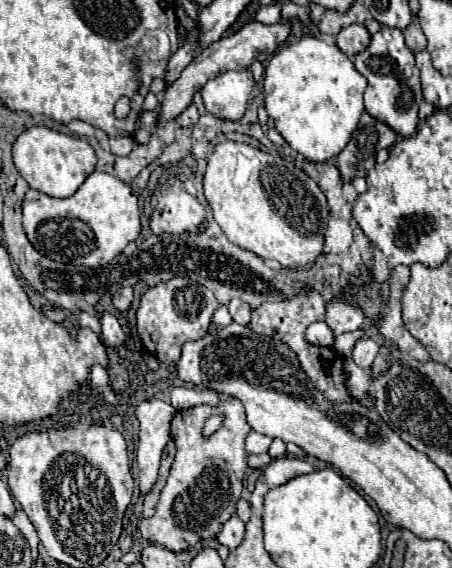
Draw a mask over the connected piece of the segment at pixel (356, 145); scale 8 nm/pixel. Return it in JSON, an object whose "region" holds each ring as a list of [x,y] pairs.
{"region":[[[364,111],[358,127],[352,133],[352,139],[336,157],[342,179],[352,181],[354,177],[364,177],[374,167],[376,151],[390,149],[396,139],[398,133],[394,129],[390,129],[386,123],[376,121]]]}

